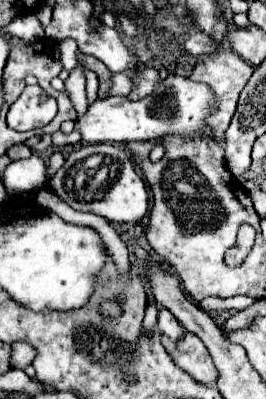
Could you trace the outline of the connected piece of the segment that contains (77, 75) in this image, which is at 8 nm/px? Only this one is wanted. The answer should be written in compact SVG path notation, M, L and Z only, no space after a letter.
M78 64L78 68L74 68L70 72L68 80L66 80L66 92L70 96L72 106L78 112L78 118L88 110L88 102L86 102L86 80L84 80L82 70L84 70L84 66Z

